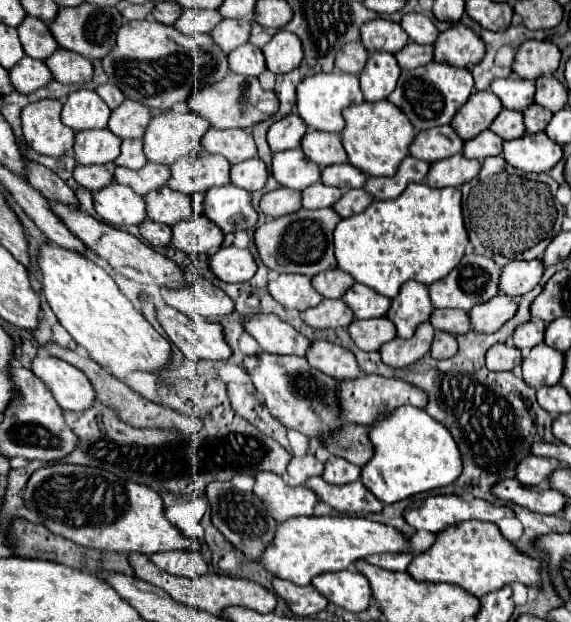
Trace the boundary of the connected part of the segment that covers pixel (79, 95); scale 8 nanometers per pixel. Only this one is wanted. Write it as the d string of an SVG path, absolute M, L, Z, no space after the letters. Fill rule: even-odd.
M81 88L67 96L61 110L61 122L73 130L107 128L109 114L109 106L95 94L95 90Z

